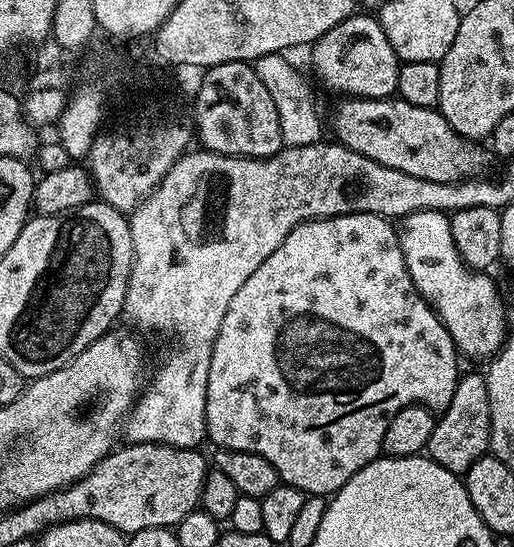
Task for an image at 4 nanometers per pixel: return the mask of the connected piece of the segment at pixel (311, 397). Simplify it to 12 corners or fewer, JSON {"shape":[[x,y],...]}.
{"shape":[[296,225],[238,287],[206,434],[337,493],[462,376],[397,226]]}

